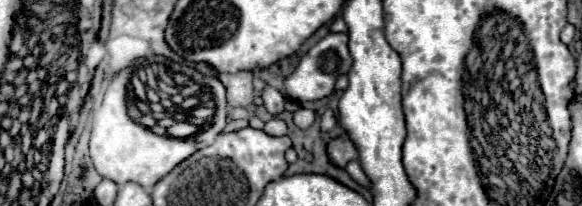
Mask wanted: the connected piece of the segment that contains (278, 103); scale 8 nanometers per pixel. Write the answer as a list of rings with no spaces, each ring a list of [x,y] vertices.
[[[266,86],[264,92],[262,92],[262,100],[264,100],[264,106],[270,114],[280,114],[284,110],[284,94],[272,86]]]

